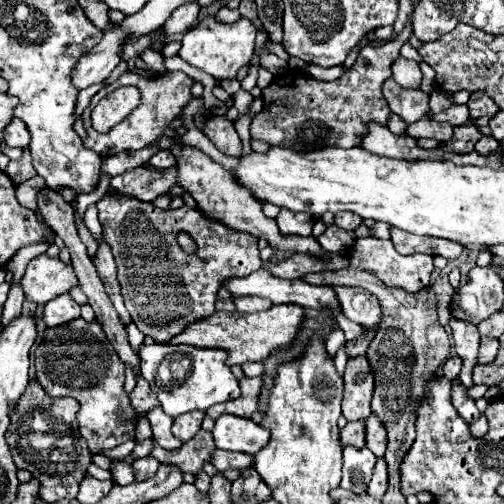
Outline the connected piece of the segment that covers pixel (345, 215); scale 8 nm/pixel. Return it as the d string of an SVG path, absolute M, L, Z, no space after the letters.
M339 212L339 214L335 214L335 222L333 224L343 228L343 230L355 230L361 222L363 222L363 218L355 216L353 212Z

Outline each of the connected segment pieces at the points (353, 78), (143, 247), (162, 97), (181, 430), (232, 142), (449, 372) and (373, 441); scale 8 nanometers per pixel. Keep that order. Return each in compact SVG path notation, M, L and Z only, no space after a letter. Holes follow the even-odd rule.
M413 12L397 38L383 46L363 46L351 70L333 82L317 82L309 76L283 76L263 90L263 112L255 114L251 122L251 138L265 140L271 146L295 148L309 152L325 146L353 148L359 146L369 132L369 122L387 126L389 106L381 96L383 82L391 76L391 64L401 46L413 34Z
M111 194L103 196L101 206L101 218L109 218L109 246L117 262L117 280L125 308L137 328L155 342L167 342L183 332L187 324L211 316L217 292L225 280L241 278L261 268L257 236L233 230L205 216L199 208L161 210L151 202L119 200L119 196ZM179 232L195 240L195 254L187 254L179 246Z
M167 72L165 76L157 76L155 80L147 80L143 76L137 76L137 74L121 74L119 80L115 80L107 88L101 88L91 98L91 104L85 108L85 112L81 116L83 122L85 122L85 130L87 130L87 138L83 138L85 148L97 152L101 158L107 158L107 156L113 156L113 154L119 154L119 152L125 152L125 150L147 148L151 144L157 144L163 136L177 138L177 130L171 128L171 122L181 116L181 110L193 98L191 86L193 86L193 80L187 74L183 74L183 72ZM121 86L135 86L135 88L139 88L141 104L125 120L121 120L117 126L113 126L107 134L101 134L101 132L97 132L91 126L91 110L97 106L97 102L101 98L105 98L109 92L113 92L113 90L117 90Z
M189 412L189 414L177 416L175 418L175 424L173 424L173 434L181 442L191 440L191 436L195 436L195 432L201 428L203 418L205 418L205 412Z
M211 116L205 124L205 136L227 156L241 156L241 138L225 116Z
M451 356L451 358L443 364L443 376L449 378L449 380L457 378L457 376L459 376L459 370L461 370L461 360L459 360L459 356Z
M375 416L367 418L367 448L375 456L385 456L387 450L387 430Z

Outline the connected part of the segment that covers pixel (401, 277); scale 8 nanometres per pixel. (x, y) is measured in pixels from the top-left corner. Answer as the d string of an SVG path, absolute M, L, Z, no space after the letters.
M367 236L367 238L361 238L353 244L353 248L351 248L351 266L371 268L371 272L375 272L385 284L405 288L407 292L417 292L417 290L421 290L423 286L429 284L429 276L431 276L431 270L433 270L433 258L423 256L423 254L403 256L393 248L391 240L379 240L379 238Z

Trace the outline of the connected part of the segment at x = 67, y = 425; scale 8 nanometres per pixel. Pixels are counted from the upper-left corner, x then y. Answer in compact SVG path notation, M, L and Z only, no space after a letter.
M37 378L29 380L27 390L11 410L11 424L5 436L9 450L15 466L19 470L29 470L33 478L39 480L39 498L45 502L75 498L75 492L87 474L87 466L91 464L91 452L77 428L77 410L79 402L75 398L47 396Z

